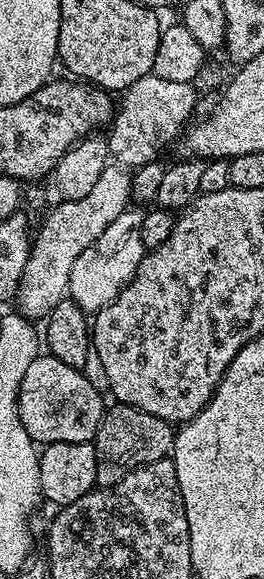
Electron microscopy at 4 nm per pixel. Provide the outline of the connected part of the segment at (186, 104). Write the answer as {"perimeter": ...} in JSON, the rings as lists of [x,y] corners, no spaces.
{"perimeter":[[[154,73],[132,82],[132,86],[125,90],[126,109],[122,106],[115,109],[108,130],[110,134],[106,136],[111,157],[121,167],[130,170],[136,170],[157,159],[162,154],[162,148],[181,135],[182,127],[192,118],[192,112],[195,113],[198,101],[196,89],[194,84],[169,81]]]}

